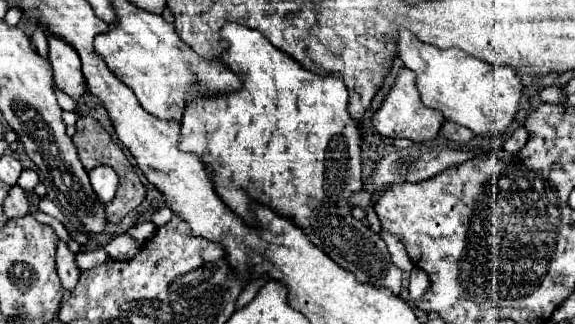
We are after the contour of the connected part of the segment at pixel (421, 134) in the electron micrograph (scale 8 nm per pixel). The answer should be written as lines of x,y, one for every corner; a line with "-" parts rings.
402,69
394,87
390,89
386,101
382,103
382,107
376,111
374,119
372,119
376,131
384,137
400,137
400,139
410,139
414,143
426,143
436,139
436,135
440,133
440,127
444,125
444,115
440,111
432,111
428,107
422,105
420,101
420,93
416,89
416,77
410,69

